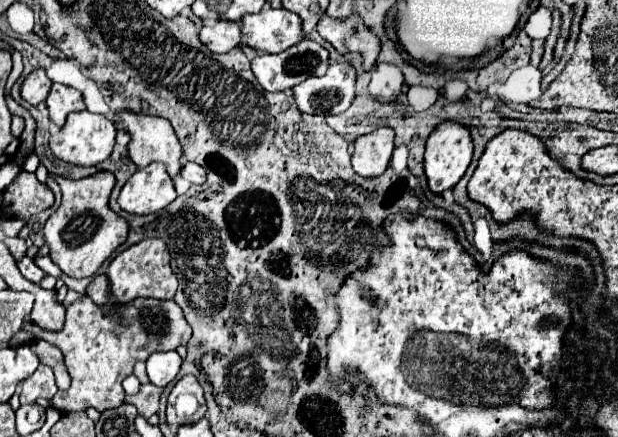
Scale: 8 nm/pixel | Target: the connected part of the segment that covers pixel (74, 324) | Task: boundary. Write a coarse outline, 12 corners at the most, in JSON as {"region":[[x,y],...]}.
{"region":[[84,295],[60,333],[72,383],[52,405],[116,409],[136,361],[190,341],[174,301],[132,301],[108,321]]}

